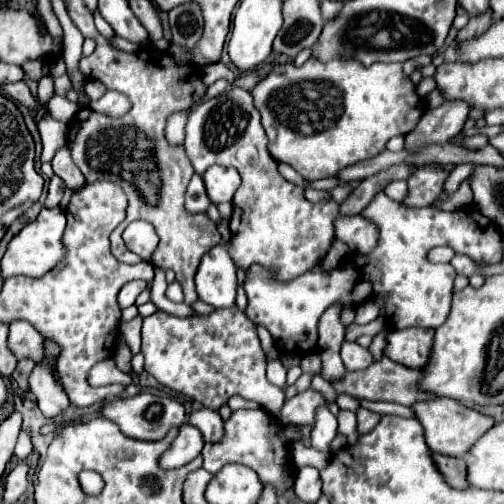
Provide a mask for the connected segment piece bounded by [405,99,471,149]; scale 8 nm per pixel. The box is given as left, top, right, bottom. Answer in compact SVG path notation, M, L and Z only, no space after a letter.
M453 99L441 107L427 109L417 127L405 137L407 149L421 149L427 143L447 143L463 129L471 107L467 101Z

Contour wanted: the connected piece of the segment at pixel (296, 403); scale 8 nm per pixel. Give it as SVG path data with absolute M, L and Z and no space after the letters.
M313 389L303 391L285 401L281 411L277 413L277 419L281 425L295 425L295 427L311 425L311 421L315 419L313 413L321 403L323 403L321 393L317 393Z

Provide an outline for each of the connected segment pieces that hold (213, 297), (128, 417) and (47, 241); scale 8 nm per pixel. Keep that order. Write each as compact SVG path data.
M223 243L207 251L195 275L199 299L215 309L233 307L237 297L237 269L225 251Z
M139 393L135 397L113 399L113 401L105 403L99 409L99 413L105 419L115 421L123 429L123 433L127 433L129 437L145 439L145 441L159 441L159 439L163 439L171 427L179 427L187 419L183 403L179 403L173 397L159 397L159 395L151 395L151 393Z
M43 207L35 221L27 223L7 245L7 251L1 261L1 277L3 281L13 275L27 275L27 277L43 277L49 269L53 269L59 259L63 257L61 235L65 229L65 213L61 207L47 209Z

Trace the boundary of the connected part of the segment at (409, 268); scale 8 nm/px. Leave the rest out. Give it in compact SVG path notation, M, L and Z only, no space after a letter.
M379 193L379 197L371 201L363 215L377 223L379 245L375 251L371 251L371 263L361 269L353 263L347 263L347 267L341 265L331 273L323 273L321 267L315 267L287 285L279 285L271 273L259 265L251 265L247 271L247 317L253 323L267 327L279 353L303 357L317 351L317 323L323 311L335 301L341 301L343 307L351 307L355 303L367 301L369 295L371 299L384 296L386 322L391 328L437 329L443 325L451 309L455 273L451 265L429 263L427 251L437 245L447 245L455 253L469 255L475 261L499 263L503 259L503 237L493 221L487 221L479 209L407 209L389 199L385 193Z

